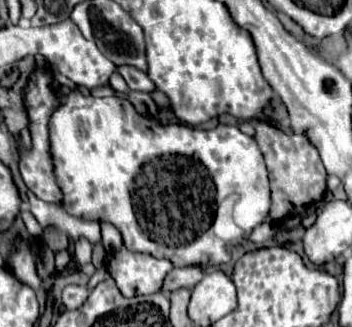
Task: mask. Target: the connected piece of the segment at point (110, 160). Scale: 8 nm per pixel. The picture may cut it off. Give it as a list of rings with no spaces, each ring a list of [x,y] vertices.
[[[66,92],[64,96],[64,104],[52,114],[52,120],[48,124],[50,128],[50,144],[52,144],[52,158],[54,158],[54,168],[56,168],[56,182],[62,188],[62,194],[66,196],[66,212],[82,218],[82,220],[98,220],[98,222],[110,222],[114,224],[128,250],[132,252],[144,252],[144,254],[152,254],[156,258],[168,258],[172,260],[174,266],[188,266],[188,264],[224,264],[230,260],[228,254],[228,244],[224,240],[220,240],[214,230],[212,230],[212,222],[214,222],[214,212],[216,208],[222,204],[222,200],[230,194],[238,194],[240,196],[240,226],[250,232],[254,226],[262,224],[268,218],[268,208],[270,208],[270,186],[268,186],[268,172],[266,172],[266,164],[262,158],[262,152],[256,144],[256,140],[252,136],[246,136],[238,130],[238,126],[224,126],[218,124],[212,130],[198,130],[198,128],[190,128],[184,124],[162,124],[155,118],[144,118],[140,116],[126,98],[118,98],[118,96],[110,96],[110,98],[96,98],[96,96],[82,96],[80,92]]]

